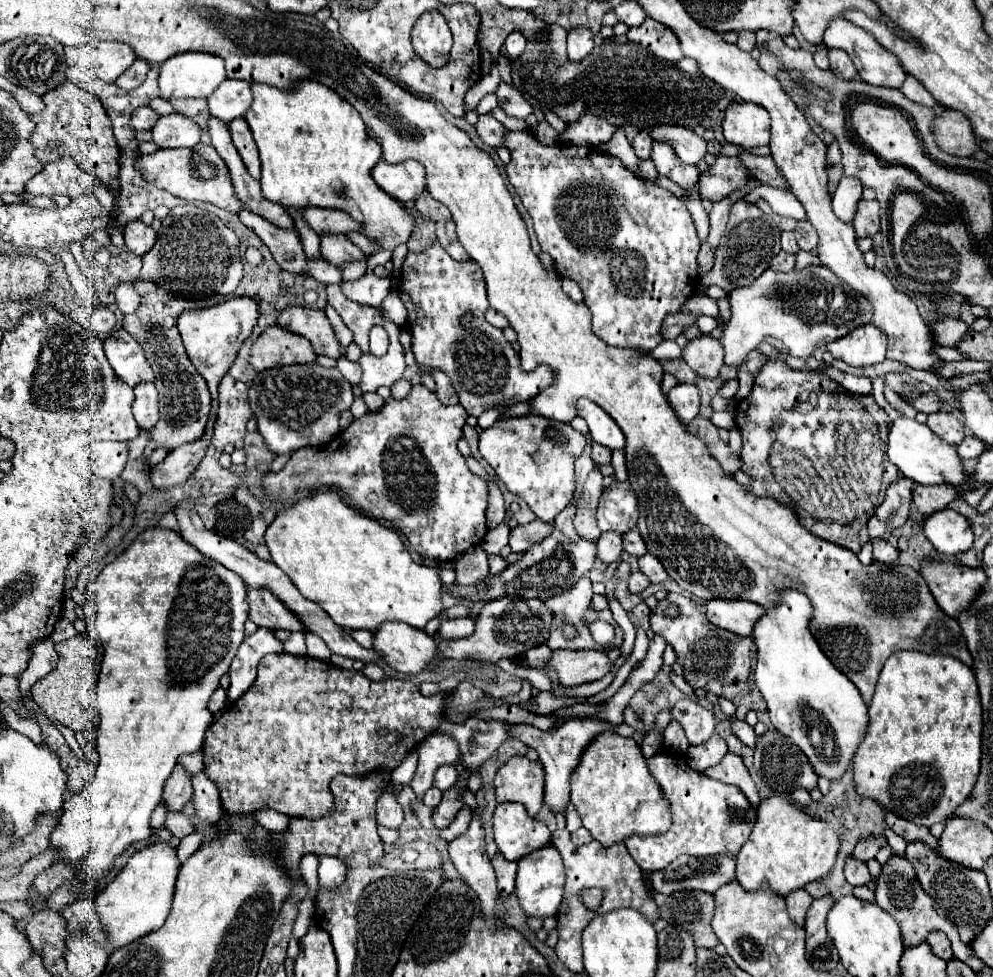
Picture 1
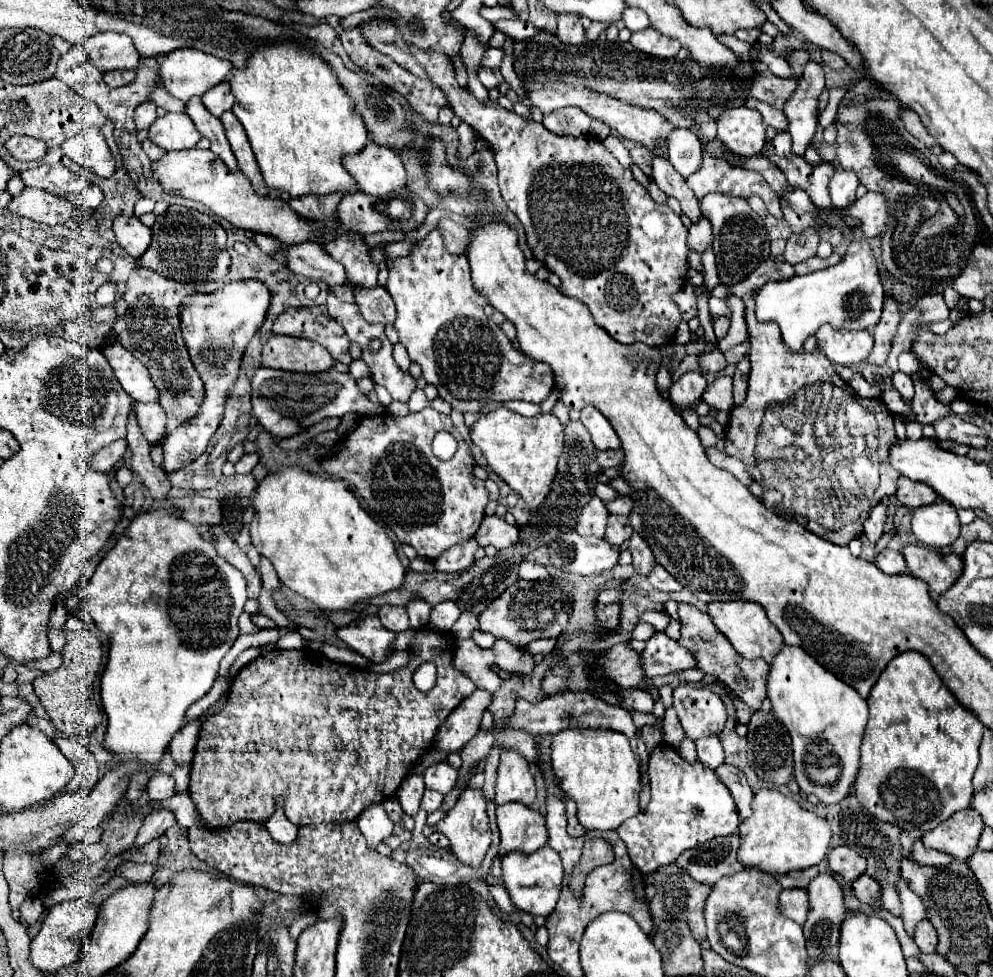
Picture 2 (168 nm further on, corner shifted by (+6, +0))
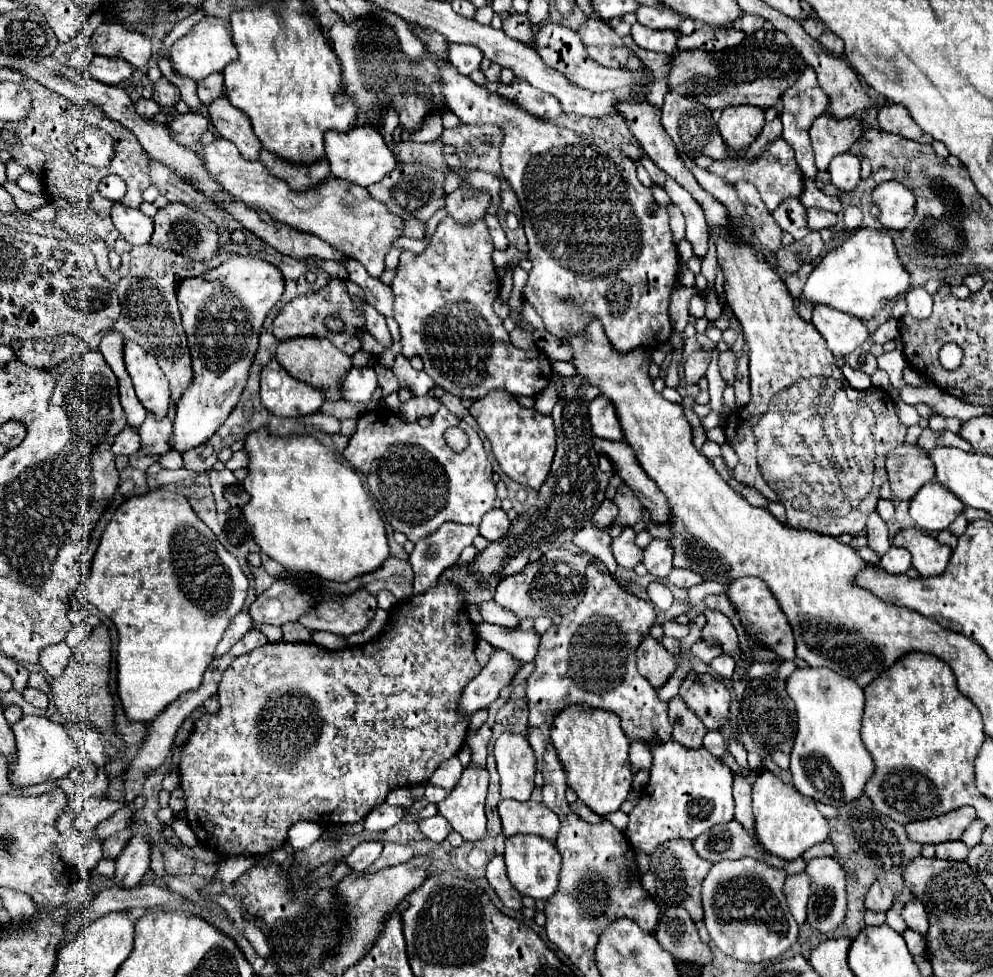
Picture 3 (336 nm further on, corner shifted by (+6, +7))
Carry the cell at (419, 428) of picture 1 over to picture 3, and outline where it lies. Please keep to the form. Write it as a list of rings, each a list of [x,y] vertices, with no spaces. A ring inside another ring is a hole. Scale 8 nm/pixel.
[[[444,405],[436,411],[428,427],[410,423],[388,409],[368,411],[358,419],[358,429],[342,455],[348,465],[366,475],[366,483],[386,521],[412,543],[432,535],[432,531],[448,521],[480,525],[482,515],[494,509],[496,485],[492,481],[492,465],[486,459],[482,439]],[[458,425],[468,435],[468,447],[454,453],[448,447],[444,433]]]

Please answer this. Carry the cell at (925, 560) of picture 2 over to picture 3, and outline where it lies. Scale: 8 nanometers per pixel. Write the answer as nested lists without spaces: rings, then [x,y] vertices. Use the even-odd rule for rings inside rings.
[[[902,529],[892,545],[904,547],[912,555],[912,567],[920,573],[920,577],[938,577],[946,571],[952,549],[948,545],[938,543],[932,535],[920,533],[920,529]]]

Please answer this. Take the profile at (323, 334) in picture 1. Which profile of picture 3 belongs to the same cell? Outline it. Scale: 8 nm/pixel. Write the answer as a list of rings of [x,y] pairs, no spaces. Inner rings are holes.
[[[332,279],[324,289],[320,289],[318,293],[312,295],[304,295],[304,297],[296,297],[292,303],[288,303],[274,319],[274,335],[276,339],[290,339],[290,337],[318,337],[318,339],[328,339],[332,341],[340,351],[344,351],[346,355],[354,355],[360,349],[360,341],[356,337],[356,329],[364,327],[364,319],[360,313],[356,313],[350,295],[344,289],[344,281],[340,279]],[[328,315],[340,315],[340,319],[344,321],[344,331],[334,333],[326,327],[324,319]]]

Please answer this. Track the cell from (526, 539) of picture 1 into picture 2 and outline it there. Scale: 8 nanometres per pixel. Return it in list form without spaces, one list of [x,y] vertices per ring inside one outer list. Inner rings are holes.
[[[486,516],[484,522],[480,524],[480,530],[476,532],[476,542],[480,546],[488,546],[492,544],[494,548],[508,548],[512,544],[516,544],[518,538],[518,528],[510,526],[504,518],[498,516]]]

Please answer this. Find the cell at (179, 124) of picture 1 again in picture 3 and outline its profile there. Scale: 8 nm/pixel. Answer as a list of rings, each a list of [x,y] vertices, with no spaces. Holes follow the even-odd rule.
[[[178,113],[170,123],[166,123],[168,133],[184,147],[190,147],[200,141],[202,133],[208,129],[208,117],[202,113]]]

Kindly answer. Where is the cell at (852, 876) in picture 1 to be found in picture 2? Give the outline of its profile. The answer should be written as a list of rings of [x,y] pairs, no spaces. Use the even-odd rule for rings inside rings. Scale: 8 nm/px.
[[[862,874],[862,876],[854,882],[852,888],[854,888],[856,898],[858,898],[862,904],[866,904],[866,906],[870,906],[870,908],[874,908],[876,904],[880,904],[882,888],[880,888],[880,884],[878,884],[874,878]]]

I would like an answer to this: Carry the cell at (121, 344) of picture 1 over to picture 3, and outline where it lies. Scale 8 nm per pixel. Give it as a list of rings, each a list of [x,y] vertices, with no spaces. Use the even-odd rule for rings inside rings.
[[[128,341],[124,345],[124,363],[140,403],[146,407],[146,411],[156,413],[158,419],[164,417],[170,405],[170,389],[168,379],[160,371],[156,359],[138,343]]]

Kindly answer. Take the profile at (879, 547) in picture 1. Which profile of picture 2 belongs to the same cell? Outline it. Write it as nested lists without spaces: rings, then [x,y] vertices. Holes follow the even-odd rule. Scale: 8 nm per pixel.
[[[886,548],[884,552],[878,554],[876,566],[884,574],[904,574],[906,572],[906,560],[904,560],[904,556],[900,552],[890,550],[890,548]]]

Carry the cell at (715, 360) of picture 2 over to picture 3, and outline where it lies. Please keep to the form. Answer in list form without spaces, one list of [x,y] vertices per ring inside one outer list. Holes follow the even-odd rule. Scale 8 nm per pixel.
[[[724,351],[718,357],[718,367],[720,367],[720,375],[726,383],[734,381],[736,375],[736,355],[732,351]]]

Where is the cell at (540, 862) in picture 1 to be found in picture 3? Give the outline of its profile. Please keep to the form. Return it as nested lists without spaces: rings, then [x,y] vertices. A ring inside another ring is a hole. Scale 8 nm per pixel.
[[[514,835],[506,839],[504,851],[508,879],[514,883],[520,895],[528,895],[532,899],[550,899],[550,895],[558,889],[558,875],[560,875],[560,853],[556,851],[552,841],[546,841],[536,835]]]

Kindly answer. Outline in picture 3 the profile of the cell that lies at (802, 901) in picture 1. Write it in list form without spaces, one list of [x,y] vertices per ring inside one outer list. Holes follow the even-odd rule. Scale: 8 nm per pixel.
[[[806,873],[788,875],[786,883],[784,883],[784,893],[786,893],[786,901],[788,901],[788,907],[794,915],[794,919],[802,925],[806,921],[806,905],[808,905],[808,897],[810,897],[808,875]]]

